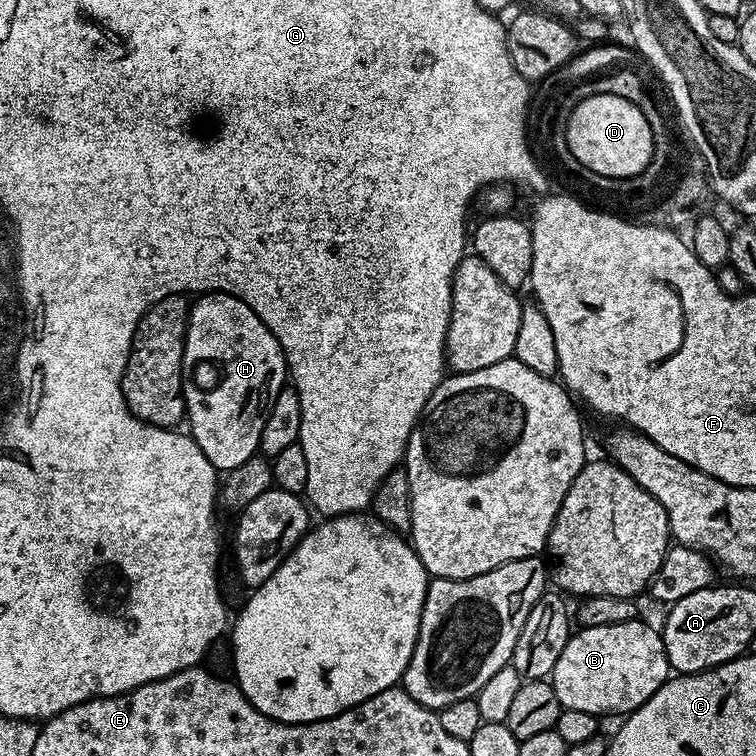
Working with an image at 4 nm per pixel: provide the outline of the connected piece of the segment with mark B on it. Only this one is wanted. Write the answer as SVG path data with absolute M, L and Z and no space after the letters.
M642 620L580 628L569 635L550 677L561 709L627 714L646 703L664 685L670 676L664 637Z

